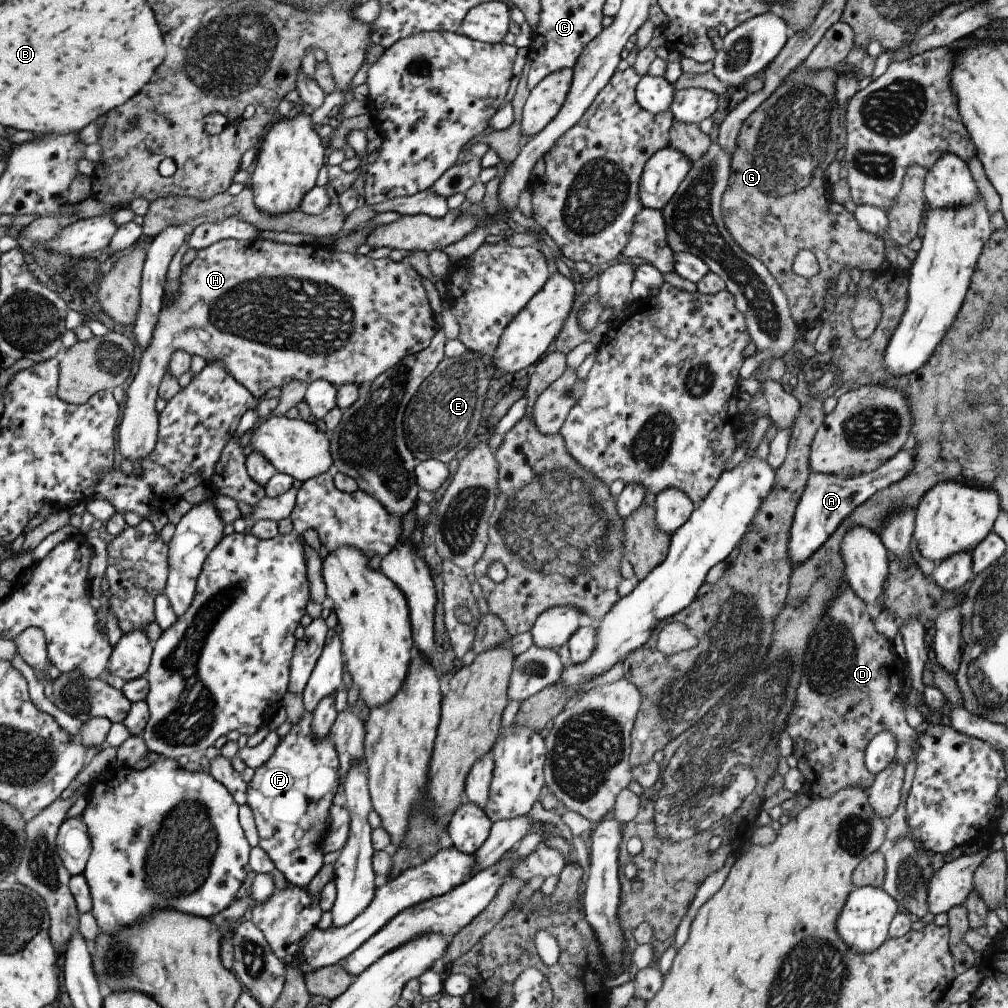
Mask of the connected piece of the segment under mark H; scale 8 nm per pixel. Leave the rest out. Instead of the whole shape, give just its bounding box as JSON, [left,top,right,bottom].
[117,237,435,462]

